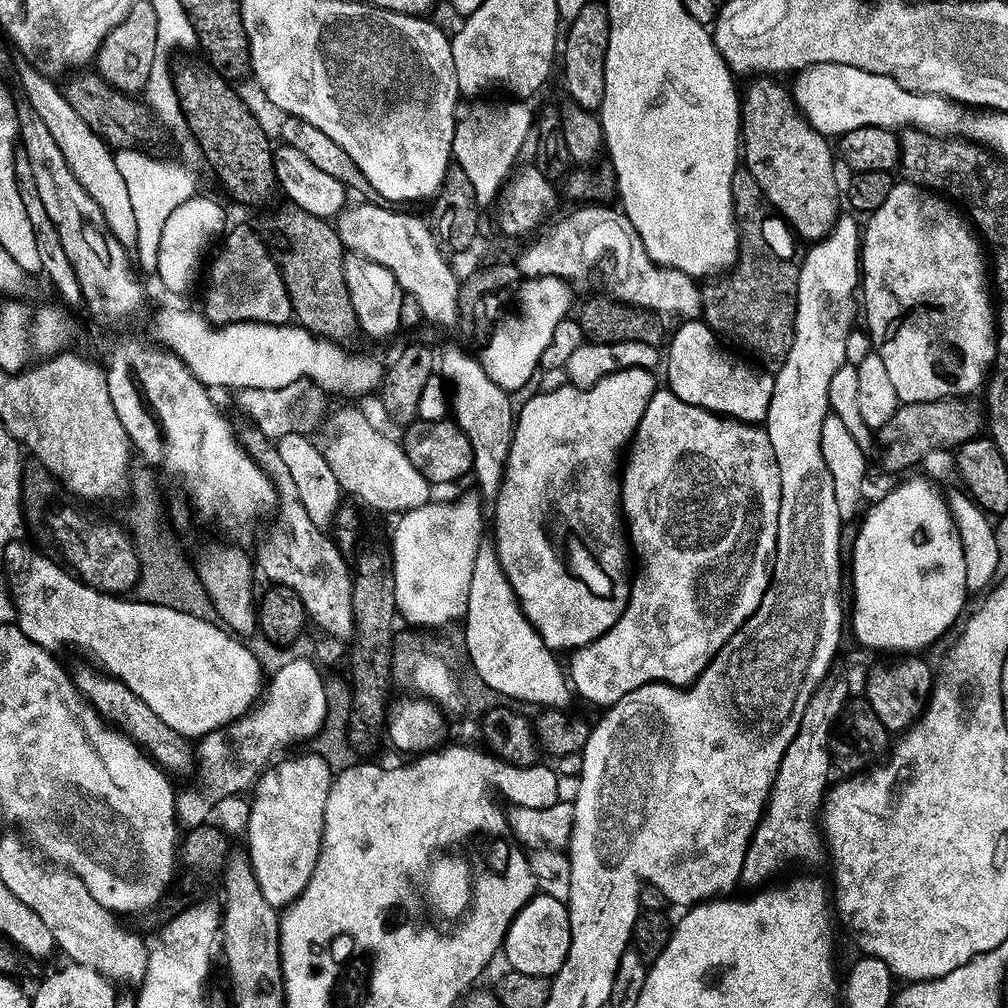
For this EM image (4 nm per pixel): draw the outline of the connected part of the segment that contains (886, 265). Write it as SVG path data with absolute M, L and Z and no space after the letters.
M893 183L890 194L886 194L886 202L882 202L882 206L878 206L878 210L867 217L868 228L866 224L862 232L862 292L864 288L862 312L864 308L865 314L868 315L866 328L870 333L874 351L886 365L886 370L890 373L890 382L894 382L894 390L898 398L906 403L922 403L927 400L941 399L940 384L956 384L960 380L960 372L980 372L984 368L984 360L991 361L995 357L994 308L993 305L992 308L988 305L988 292L984 289L984 260L980 257L980 244L972 237L973 229L966 223L965 217L951 212L948 209L947 199L925 190L921 185L903 183Z

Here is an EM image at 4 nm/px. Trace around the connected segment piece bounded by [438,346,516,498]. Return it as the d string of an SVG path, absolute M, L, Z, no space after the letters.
M456 346L441 351L438 370L452 397L452 414L457 428L471 444L473 477L476 476L479 493L489 498L498 495L503 482L505 465L512 444L516 412L511 395L494 383L486 374L481 361Z

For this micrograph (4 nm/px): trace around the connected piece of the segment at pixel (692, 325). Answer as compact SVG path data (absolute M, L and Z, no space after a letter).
M688 318L681 324L684 325L671 333L671 343L666 348L667 387L670 391L682 398L682 402L705 408L718 416L743 420L746 424L754 425L767 421L770 398L774 394L775 375L768 370L756 373L744 364L735 364L720 349L720 344L716 341L719 340L717 333L703 319Z

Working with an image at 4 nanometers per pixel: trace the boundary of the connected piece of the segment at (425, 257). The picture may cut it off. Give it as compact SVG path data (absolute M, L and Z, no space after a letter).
M362 204L340 214L336 229L345 249L360 252L372 260L371 263L391 271L402 290L411 293L410 296L421 306L423 317L428 322L455 329L459 325L461 281L446 262L433 229L429 223L427 226L406 210L377 205Z

